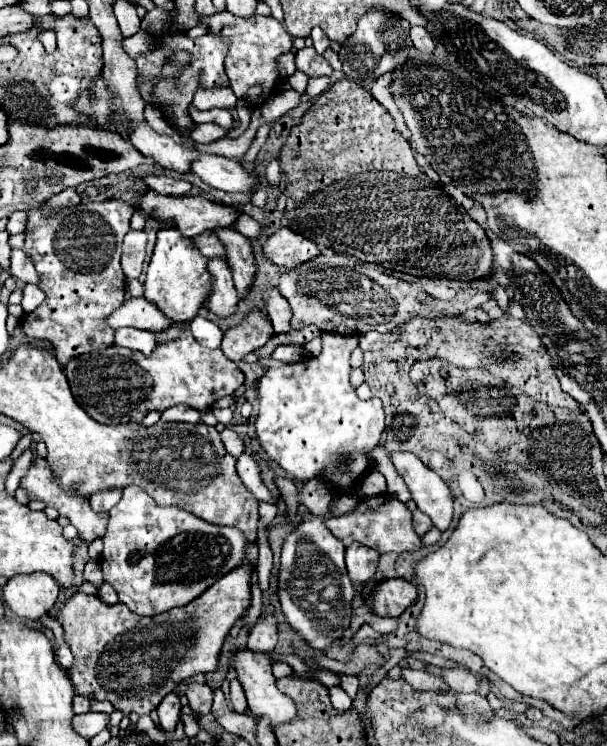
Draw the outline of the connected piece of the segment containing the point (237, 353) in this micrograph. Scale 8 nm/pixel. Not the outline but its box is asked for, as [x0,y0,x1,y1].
[220,309,274,361]

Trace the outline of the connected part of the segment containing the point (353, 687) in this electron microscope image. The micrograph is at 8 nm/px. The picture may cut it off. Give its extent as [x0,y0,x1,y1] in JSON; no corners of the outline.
[340,673,358,699]

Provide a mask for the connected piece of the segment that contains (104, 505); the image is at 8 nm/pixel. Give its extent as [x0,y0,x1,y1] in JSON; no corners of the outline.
[90,489,122,511]

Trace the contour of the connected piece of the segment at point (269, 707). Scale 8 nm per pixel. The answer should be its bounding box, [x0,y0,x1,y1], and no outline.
[236,651,296,727]

